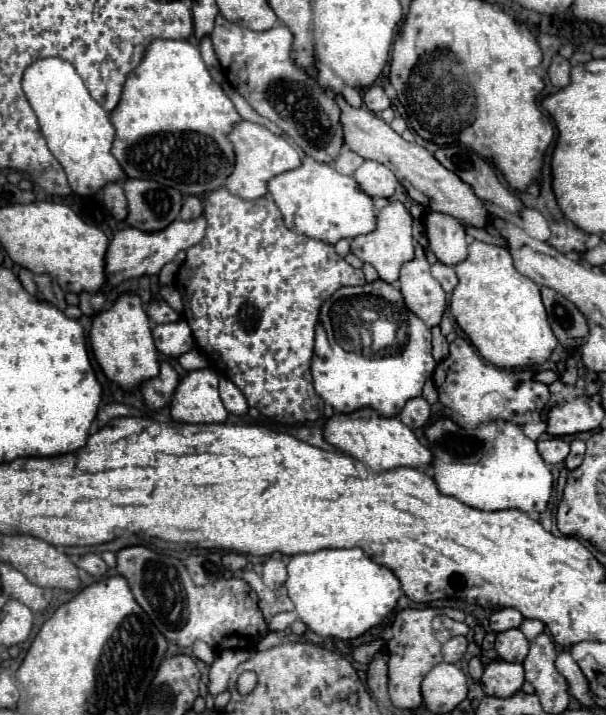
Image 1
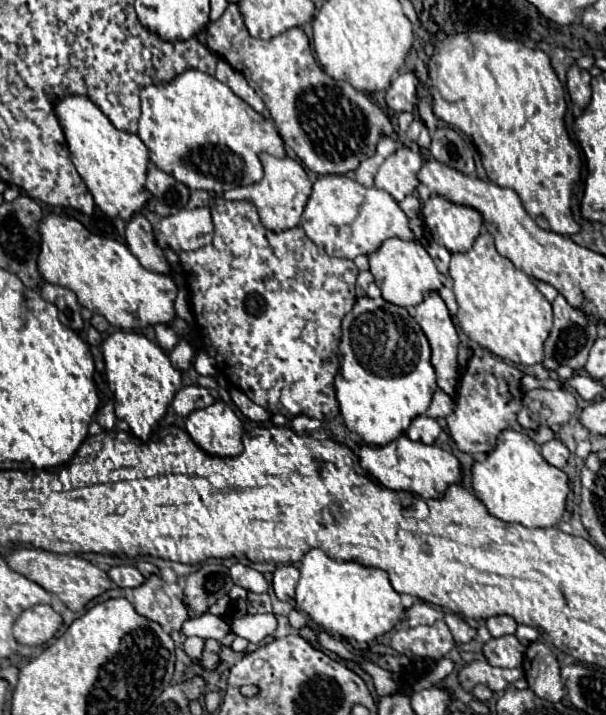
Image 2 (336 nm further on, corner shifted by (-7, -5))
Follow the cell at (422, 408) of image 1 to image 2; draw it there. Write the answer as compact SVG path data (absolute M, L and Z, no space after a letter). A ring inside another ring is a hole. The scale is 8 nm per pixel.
M419 415L411 421L409 429L407 429L407 437L409 439L419 439L421 443L427 443L431 445L437 435L441 433L441 427L433 417L427 417L427 415Z

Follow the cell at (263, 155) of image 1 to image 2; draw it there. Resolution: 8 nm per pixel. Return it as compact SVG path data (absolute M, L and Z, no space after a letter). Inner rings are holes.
M259 153L261 165L263 165L263 179L259 183L247 185L247 187L239 187L237 191L227 191L225 199L231 201L249 201L257 207L259 217L263 221L263 225L271 231L283 231L283 229L291 229L299 225L303 207L311 195L311 181L307 171L303 169L303 165L291 157L273 157L269 153Z

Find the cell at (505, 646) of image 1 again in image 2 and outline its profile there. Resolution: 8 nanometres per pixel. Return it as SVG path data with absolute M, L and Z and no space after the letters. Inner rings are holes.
M503 635L499 639L491 639L483 647L483 655L495 667L521 667L525 647L519 643L515 635Z

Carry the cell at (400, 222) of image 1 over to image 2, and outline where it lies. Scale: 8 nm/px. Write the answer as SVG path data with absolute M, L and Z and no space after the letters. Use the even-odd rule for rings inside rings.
M391 237L383 241L381 247L369 255L369 265L383 299L401 307L413 307L421 303L429 291L437 291L443 285L443 275L435 269L433 259L423 249L423 245L415 239Z

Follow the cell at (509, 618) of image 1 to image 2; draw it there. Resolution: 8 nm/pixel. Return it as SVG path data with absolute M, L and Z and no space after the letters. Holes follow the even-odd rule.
M499 615L499 617L491 617L487 619L487 629L493 637L499 637L499 635L507 635L507 633L515 633L517 629L517 623L513 617L509 615Z

